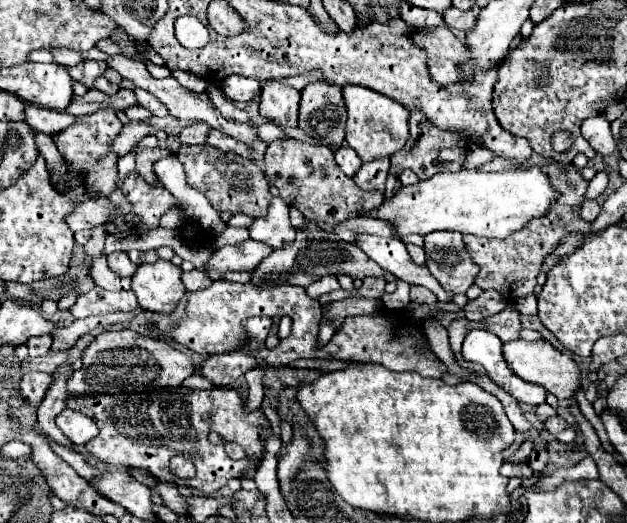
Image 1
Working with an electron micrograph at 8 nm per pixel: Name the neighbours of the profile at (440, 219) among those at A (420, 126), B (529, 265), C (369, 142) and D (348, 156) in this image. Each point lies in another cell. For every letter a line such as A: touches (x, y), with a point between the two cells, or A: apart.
A: touches (440, 172)
B: touches (530, 219)
C: apart
D: apart

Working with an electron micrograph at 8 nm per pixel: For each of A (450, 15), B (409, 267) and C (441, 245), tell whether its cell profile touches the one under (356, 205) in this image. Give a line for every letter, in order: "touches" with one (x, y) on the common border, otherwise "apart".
A: apart
B: apart
C: apart

